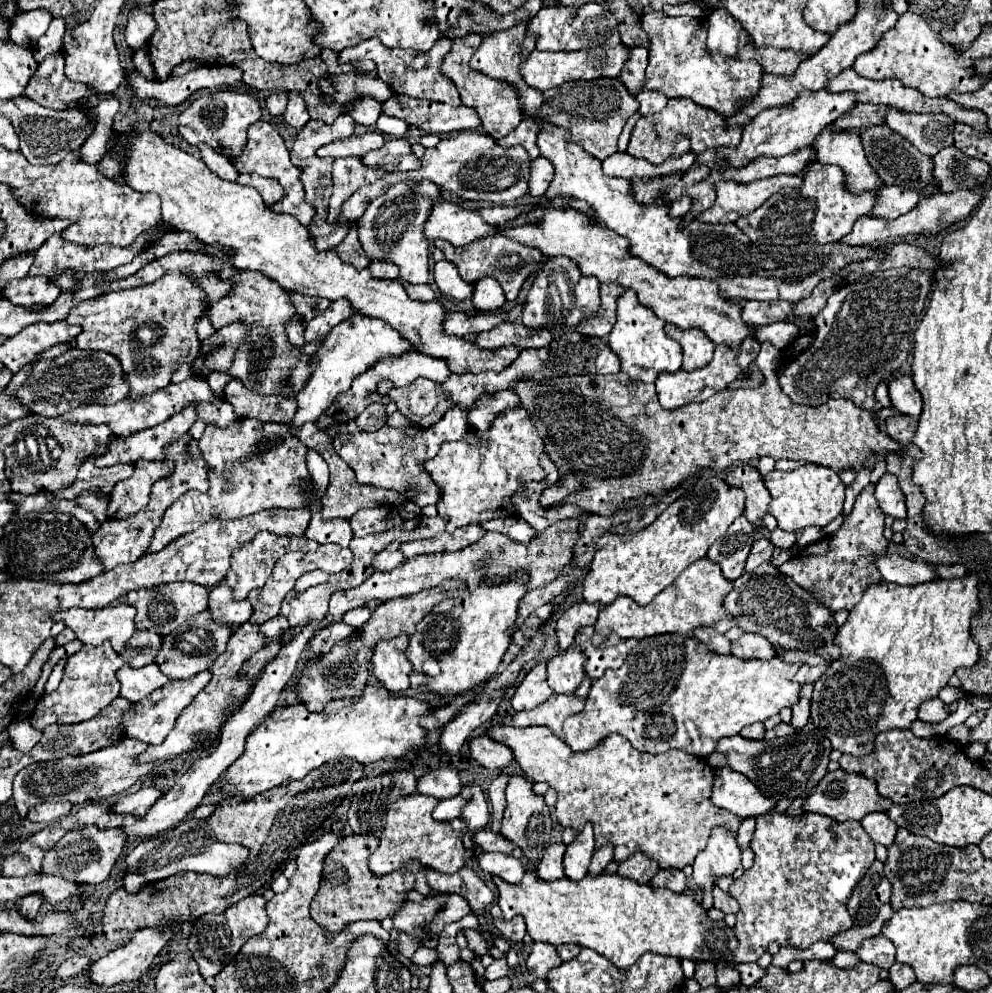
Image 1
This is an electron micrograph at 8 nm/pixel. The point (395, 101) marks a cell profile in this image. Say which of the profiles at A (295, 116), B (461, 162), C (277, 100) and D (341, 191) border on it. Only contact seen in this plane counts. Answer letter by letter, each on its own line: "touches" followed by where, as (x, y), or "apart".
A: apart
B: touches (463, 130)
C: apart
D: apart

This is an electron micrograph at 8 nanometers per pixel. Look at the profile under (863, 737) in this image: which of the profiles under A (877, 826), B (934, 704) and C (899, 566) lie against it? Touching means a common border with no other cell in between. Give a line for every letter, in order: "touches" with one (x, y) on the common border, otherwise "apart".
A: apart
B: touches (921, 703)
C: touches (910, 584)

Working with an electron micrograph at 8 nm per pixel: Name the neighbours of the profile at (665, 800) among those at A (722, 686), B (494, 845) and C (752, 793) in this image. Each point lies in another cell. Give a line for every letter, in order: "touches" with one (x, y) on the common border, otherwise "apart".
A: touches (633, 745)
B: apart
C: touches (717, 805)

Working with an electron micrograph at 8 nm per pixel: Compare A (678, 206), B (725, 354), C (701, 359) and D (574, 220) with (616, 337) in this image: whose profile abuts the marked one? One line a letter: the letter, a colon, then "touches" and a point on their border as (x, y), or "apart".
A: apart
B: touches (666, 372)
C: touches (674, 340)
D: touches (645, 305)

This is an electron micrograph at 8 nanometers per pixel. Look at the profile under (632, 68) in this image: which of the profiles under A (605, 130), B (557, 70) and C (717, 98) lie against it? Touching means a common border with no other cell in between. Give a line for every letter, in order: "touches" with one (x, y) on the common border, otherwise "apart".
A: touches (626, 87)
B: touches (624, 62)
C: touches (646, 67)

